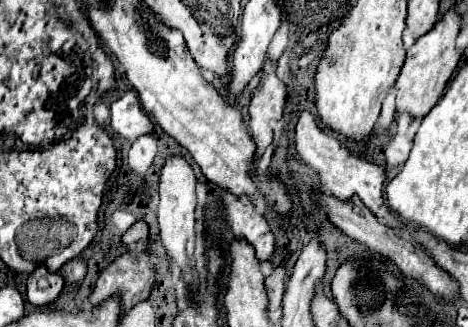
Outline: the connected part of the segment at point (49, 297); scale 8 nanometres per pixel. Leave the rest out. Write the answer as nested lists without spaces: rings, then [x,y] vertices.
[[[39,265],[27,277],[27,299],[35,307],[43,307],[53,303],[63,291],[63,277],[59,273],[47,271],[47,267]]]

